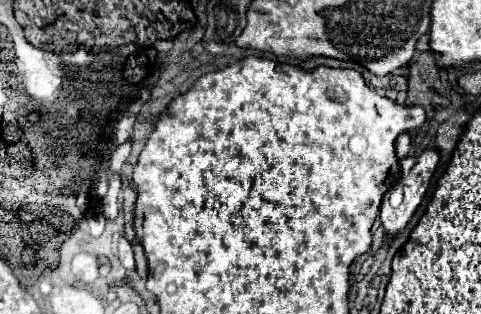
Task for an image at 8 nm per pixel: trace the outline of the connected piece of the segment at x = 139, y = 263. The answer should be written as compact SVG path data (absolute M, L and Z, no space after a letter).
M138 239L132 241L132 247L134 247L134 258L136 264L136 271L141 278L147 278L148 276L148 260L144 255L144 249L140 245Z

